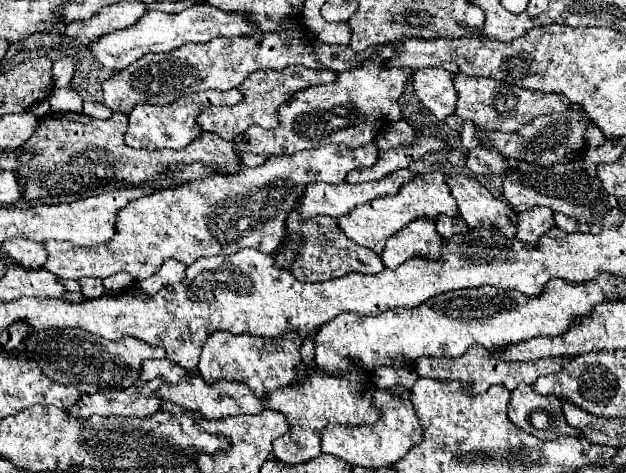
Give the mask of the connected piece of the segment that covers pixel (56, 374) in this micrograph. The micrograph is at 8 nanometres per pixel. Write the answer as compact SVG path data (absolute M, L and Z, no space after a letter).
M37 329L25 337L23 353L27 359L33 359L41 371L55 383L73 385L79 393L101 393L127 389L137 383L137 367L143 359L161 359L165 357L163 347L153 347L141 339L125 335L119 341L109 341L97 335L91 335L83 329Z

